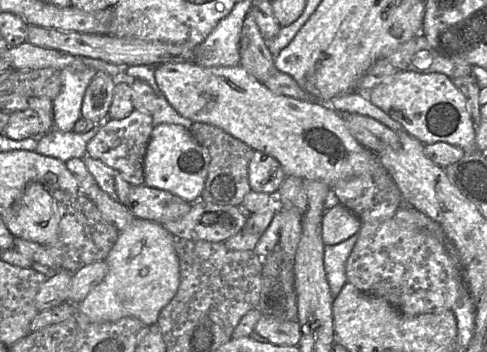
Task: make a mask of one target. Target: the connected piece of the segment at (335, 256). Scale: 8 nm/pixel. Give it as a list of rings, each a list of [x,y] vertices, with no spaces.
[[[358,233],[350,238],[324,247],[324,268],[333,298],[335,298],[347,283],[347,259],[358,239]]]

